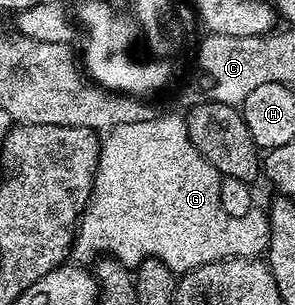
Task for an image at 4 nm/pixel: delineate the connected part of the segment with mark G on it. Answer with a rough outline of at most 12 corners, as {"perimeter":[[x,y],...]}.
{"perimeter":[[184,116],[101,143],[72,256],[188,271],[260,258]]}

